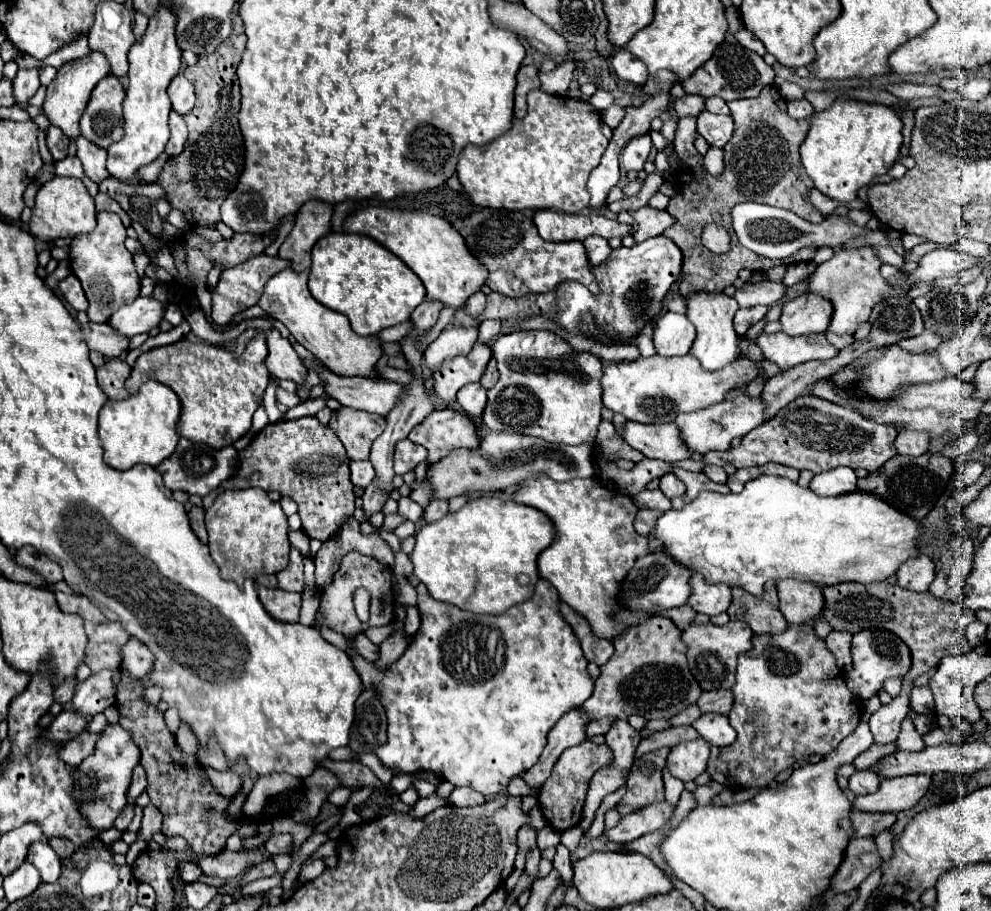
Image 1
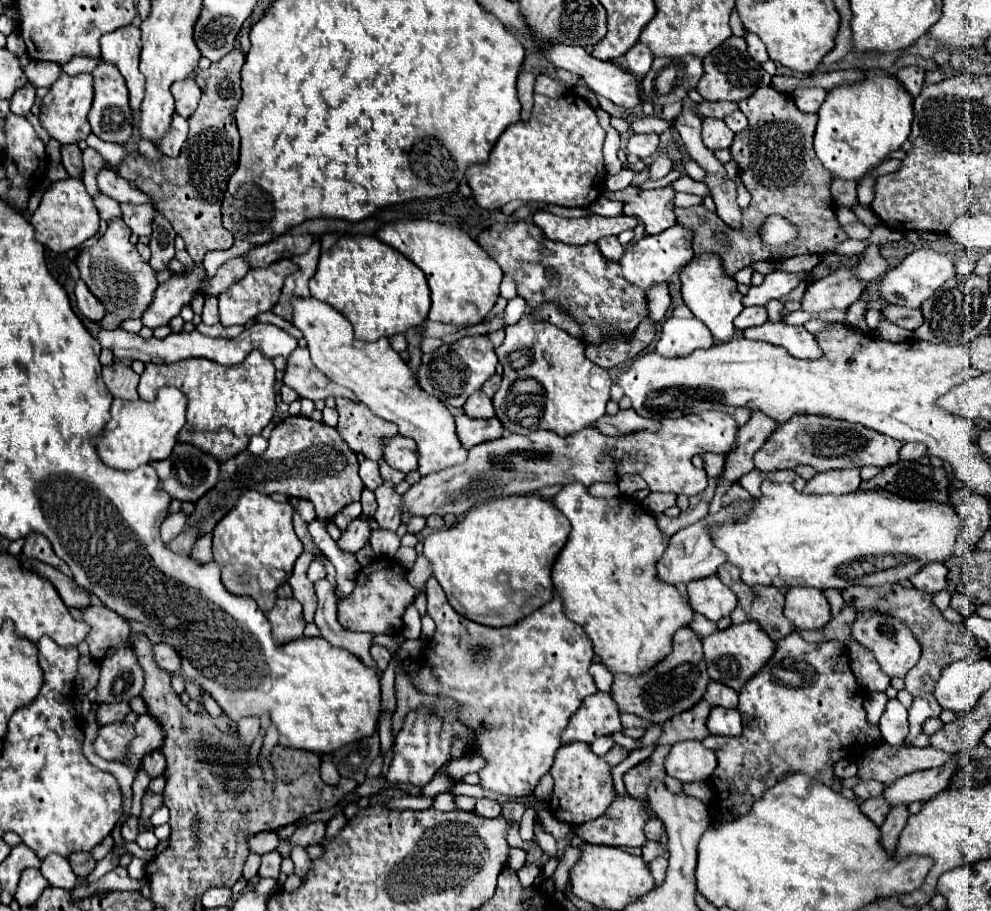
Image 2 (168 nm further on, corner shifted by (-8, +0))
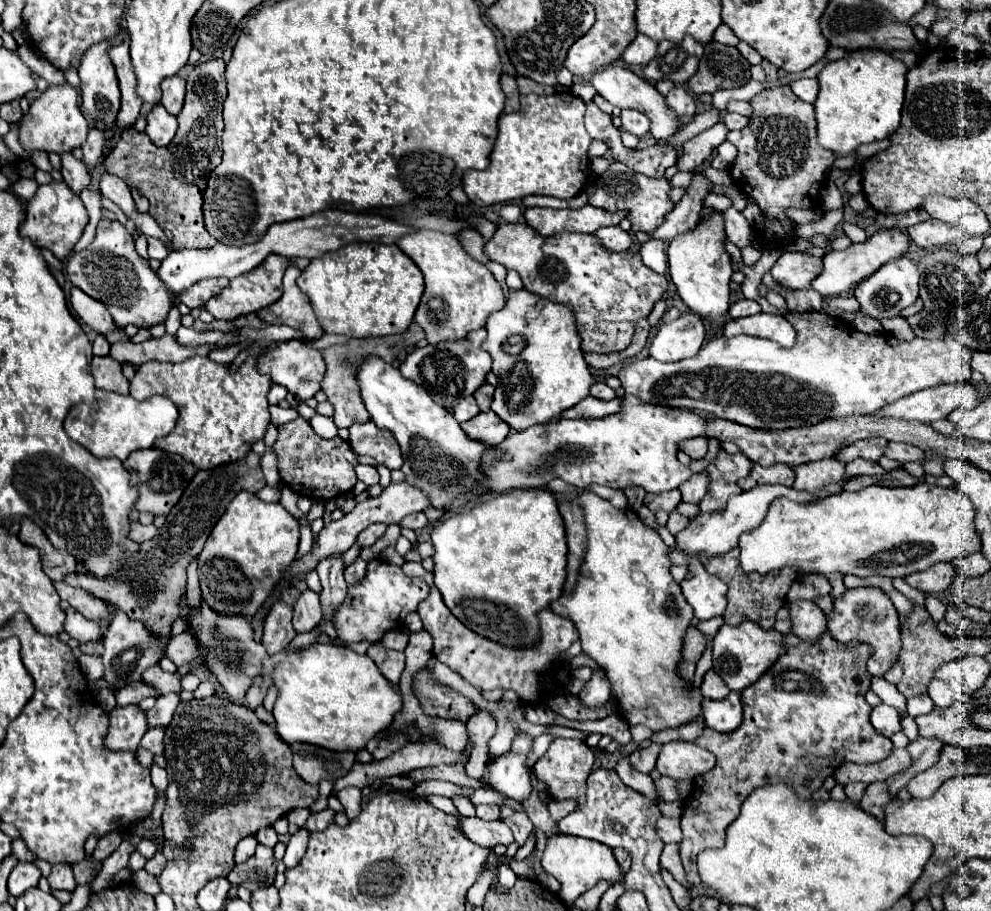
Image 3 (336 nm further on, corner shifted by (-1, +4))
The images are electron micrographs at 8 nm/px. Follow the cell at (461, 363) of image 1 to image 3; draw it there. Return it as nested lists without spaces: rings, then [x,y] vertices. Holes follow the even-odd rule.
[[[474,330],[464,340],[458,342],[444,342],[438,346],[422,346],[412,350],[406,360],[400,364],[400,372],[404,378],[424,386],[434,402],[442,404],[448,412],[462,400],[472,396],[484,382],[486,374],[490,372],[492,358],[486,350],[482,350],[482,342],[486,338],[486,330]]]

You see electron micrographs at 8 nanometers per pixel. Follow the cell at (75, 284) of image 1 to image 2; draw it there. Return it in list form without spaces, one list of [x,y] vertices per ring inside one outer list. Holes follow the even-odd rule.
[[[83,280],[77,282],[75,286],[75,298],[77,298],[77,308],[81,310],[83,316],[87,316],[89,320],[101,320],[105,314],[103,304],[89,292],[89,288],[85,286]]]

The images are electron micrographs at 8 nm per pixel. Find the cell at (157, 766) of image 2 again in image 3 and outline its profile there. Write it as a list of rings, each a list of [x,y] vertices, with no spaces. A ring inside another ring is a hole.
[[[164,726],[150,728],[142,738],[142,746],[150,750],[152,754],[162,754],[164,752]]]

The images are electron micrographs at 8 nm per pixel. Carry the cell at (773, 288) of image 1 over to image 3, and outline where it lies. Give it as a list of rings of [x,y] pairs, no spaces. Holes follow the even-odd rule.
[[[784,252],[772,266],[776,282],[788,288],[810,288],[810,282],[820,274],[822,258],[808,252]]]

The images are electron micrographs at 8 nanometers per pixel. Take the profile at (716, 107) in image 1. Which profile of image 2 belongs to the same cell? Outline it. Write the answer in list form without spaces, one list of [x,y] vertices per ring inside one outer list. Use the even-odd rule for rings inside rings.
[[[733,112],[733,114],[729,114],[727,118],[725,118],[725,124],[733,130],[733,132],[741,132],[741,130],[745,130],[747,128],[747,118],[745,118],[745,114],[743,112]]]

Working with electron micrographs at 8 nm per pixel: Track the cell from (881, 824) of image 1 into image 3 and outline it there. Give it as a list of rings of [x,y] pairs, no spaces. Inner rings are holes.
[[[874,782],[866,788],[864,798],[860,800],[860,808],[868,814],[872,814],[874,818],[882,820],[884,818],[884,806],[892,800],[892,796],[888,794],[888,786],[884,782]]]

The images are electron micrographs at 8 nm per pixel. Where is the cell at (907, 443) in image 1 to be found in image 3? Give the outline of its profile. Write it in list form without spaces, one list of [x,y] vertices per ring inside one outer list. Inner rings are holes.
[[[888,442],[886,446],[886,458],[890,460],[896,460],[900,464],[906,464],[906,462],[912,462],[912,460],[924,460],[926,454],[924,450],[912,446],[912,444],[904,444],[904,442]]]

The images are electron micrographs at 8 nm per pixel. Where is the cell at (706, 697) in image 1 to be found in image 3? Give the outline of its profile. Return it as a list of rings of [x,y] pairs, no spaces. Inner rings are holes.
[[[708,670],[708,672],[704,674],[704,682],[702,682],[702,686],[700,686],[700,692],[702,692],[704,698],[722,700],[722,698],[728,696],[730,690],[728,690],[726,682],[724,682],[714,670]]]

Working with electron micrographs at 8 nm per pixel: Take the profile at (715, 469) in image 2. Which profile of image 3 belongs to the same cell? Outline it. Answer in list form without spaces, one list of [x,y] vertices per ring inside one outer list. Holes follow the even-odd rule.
[[[688,438],[686,442],[682,442],[682,446],[678,446],[682,452],[686,452],[692,460],[700,460],[706,456],[708,452],[708,440],[702,438]]]

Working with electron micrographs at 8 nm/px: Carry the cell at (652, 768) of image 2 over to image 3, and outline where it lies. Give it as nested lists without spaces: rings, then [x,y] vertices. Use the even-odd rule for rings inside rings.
[[[650,744],[648,748],[638,748],[630,754],[630,762],[632,766],[638,770],[638,772],[644,772],[648,774],[650,770],[654,770],[656,766],[656,758],[658,758],[658,752],[660,752],[660,744]]]

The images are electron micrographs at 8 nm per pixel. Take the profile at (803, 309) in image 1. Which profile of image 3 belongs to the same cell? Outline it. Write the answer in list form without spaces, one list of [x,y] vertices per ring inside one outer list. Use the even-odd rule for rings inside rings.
[[[884,228],[874,232],[870,238],[866,238],[862,244],[850,244],[846,250],[840,252],[828,252],[824,256],[824,270],[822,274],[812,282],[812,288],[820,292],[822,296],[840,296],[854,288],[858,282],[866,280],[870,274],[874,274],[880,266],[884,266],[890,260],[900,258],[909,248],[909,238],[898,228]]]

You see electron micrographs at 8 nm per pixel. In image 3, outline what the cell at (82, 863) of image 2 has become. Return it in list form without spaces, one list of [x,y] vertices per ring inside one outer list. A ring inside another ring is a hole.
[[[86,858],[86,860],[82,860],[82,862],[72,864],[72,870],[74,870],[76,882],[78,882],[78,884],[86,884],[86,882],[90,882],[90,880],[100,872],[100,864],[94,862],[94,860],[90,860],[90,858]]]

